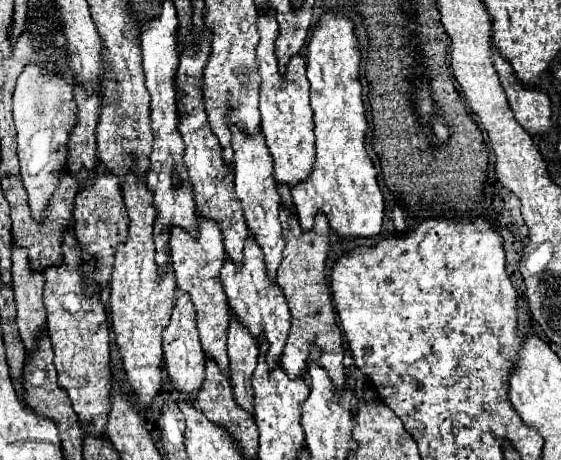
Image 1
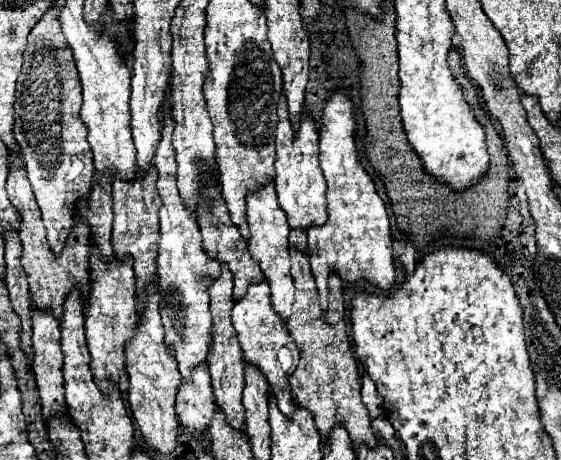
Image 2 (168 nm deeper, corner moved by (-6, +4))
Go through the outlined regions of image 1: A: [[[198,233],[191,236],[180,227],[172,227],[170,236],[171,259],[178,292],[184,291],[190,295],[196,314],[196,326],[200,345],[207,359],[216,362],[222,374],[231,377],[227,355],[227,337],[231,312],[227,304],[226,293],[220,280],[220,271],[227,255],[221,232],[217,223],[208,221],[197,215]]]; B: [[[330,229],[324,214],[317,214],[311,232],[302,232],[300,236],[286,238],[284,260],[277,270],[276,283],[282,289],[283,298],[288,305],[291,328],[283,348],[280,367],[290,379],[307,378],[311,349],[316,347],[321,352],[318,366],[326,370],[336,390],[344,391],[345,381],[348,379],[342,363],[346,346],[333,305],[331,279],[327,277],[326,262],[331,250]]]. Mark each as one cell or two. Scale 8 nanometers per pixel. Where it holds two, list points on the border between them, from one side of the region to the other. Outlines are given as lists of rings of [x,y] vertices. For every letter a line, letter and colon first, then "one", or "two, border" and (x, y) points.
A: one
B: one

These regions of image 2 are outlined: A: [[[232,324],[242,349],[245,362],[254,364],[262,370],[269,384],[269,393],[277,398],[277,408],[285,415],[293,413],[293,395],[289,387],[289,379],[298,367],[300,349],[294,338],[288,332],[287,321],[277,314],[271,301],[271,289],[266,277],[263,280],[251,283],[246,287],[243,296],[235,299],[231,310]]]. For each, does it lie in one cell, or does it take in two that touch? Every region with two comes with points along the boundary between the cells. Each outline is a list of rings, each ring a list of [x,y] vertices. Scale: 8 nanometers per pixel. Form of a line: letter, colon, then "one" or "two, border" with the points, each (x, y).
A: one

